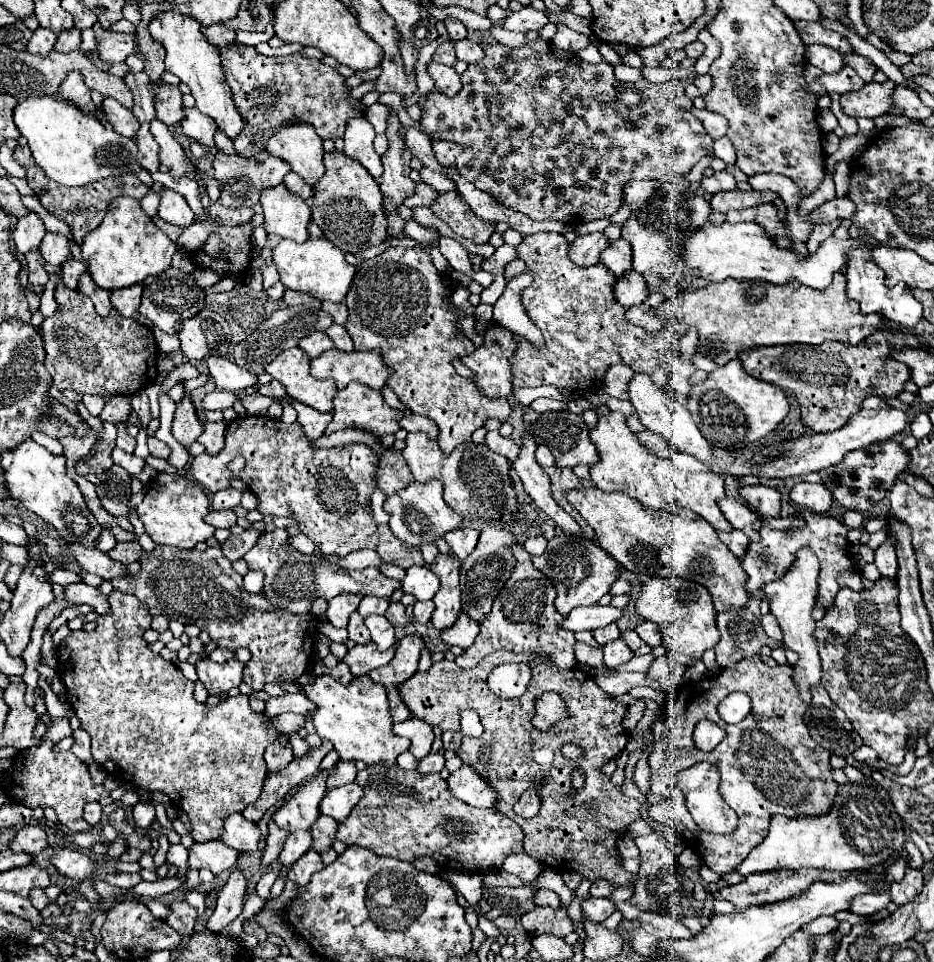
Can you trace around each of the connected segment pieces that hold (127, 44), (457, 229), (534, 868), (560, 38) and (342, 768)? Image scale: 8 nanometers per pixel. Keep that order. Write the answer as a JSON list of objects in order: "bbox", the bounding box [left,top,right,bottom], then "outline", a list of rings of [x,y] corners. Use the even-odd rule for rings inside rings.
[{"bbox":[92,23,138,63],"outline":[[[98,23],[92,27],[92,31],[96,33],[96,53],[106,63],[120,63],[130,53],[138,51],[136,35],[122,35],[122,33],[104,31],[104,29],[100,29]]]},{"bbox":[432,191,494,243],"outline":[[[456,191],[440,193],[436,203],[432,205],[432,211],[444,223],[448,223],[448,227],[456,235],[460,235],[464,239],[470,239],[474,243],[488,243],[488,239],[494,231],[494,223],[480,221],[474,215],[474,211],[460,199],[460,195]]]},{"bbox":[504,853,544,883],"outline":[[[522,853],[522,855],[508,855],[504,861],[504,871],[516,875],[522,879],[522,883],[532,883],[536,881],[536,877],[542,873],[544,865],[536,859],[532,859],[530,855]]]},{"bbox":[552,25,590,53],"outline":[[[558,25],[558,31],[556,35],[552,37],[552,45],[554,47],[560,47],[564,51],[572,51],[572,53],[578,53],[580,49],[584,49],[586,45],[590,43],[590,39],[586,35],[580,35],[576,31],[572,31],[570,27],[566,25]]]},{"bbox":[328,761,356,789],"outline":[[[340,761],[334,769],[334,773],[328,777],[328,789],[336,789],[336,787],[342,787],[346,783],[352,783],[356,779],[356,767],[354,763],[346,763],[346,761]]]}]

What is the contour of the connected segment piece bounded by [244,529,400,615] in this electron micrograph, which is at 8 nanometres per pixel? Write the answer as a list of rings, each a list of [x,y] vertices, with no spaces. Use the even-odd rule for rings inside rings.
[[[274,529],[270,533],[262,533],[258,543],[244,555],[244,561],[250,569],[262,569],[266,573],[264,579],[264,595],[276,607],[284,607],[294,615],[310,613],[310,603],[314,597],[332,599],[340,593],[364,593],[376,597],[390,597],[396,589],[400,589],[400,581],[388,579],[376,567],[366,567],[360,571],[348,571],[332,565],[320,553],[304,555],[290,547],[288,533],[284,529]],[[288,545],[288,549],[284,549]]]

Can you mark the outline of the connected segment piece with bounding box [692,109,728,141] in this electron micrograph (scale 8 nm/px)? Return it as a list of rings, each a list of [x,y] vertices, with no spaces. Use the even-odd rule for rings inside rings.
[[[692,109],[692,113],[702,121],[704,129],[708,131],[708,135],[710,135],[714,141],[726,135],[728,123],[726,123],[726,119],[724,119],[722,115],[716,115],[716,113],[708,111],[708,109]]]

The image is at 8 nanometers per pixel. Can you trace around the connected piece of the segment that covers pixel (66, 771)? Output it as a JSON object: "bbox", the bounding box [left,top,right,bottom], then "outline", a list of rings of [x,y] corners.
{"bbox":[4,717,110,831],"outline":[[[56,717],[50,721],[48,731],[44,733],[44,743],[32,749],[22,751],[16,759],[12,769],[4,777],[4,791],[18,803],[36,809],[36,807],[52,807],[58,815],[60,825],[66,825],[72,831],[92,831],[92,827],[84,821],[82,809],[90,801],[98,801],[102,797],[108,797],[110,793],[102,785],[94,785],[90,779],[88,767],[74,755],[74,753],[56,753],[54,745],[70,737],[70,721],[66,717]]]}

